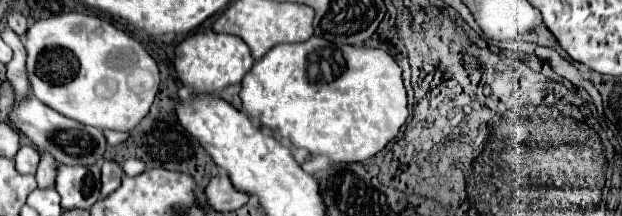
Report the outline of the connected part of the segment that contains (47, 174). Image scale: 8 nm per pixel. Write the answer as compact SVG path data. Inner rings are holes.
M39 150L41 154L41 162L37 168L37 188L39 190L47 190L47 188L55 188L55 178L57 178L57 162L55 158L47 152L47 150Z

